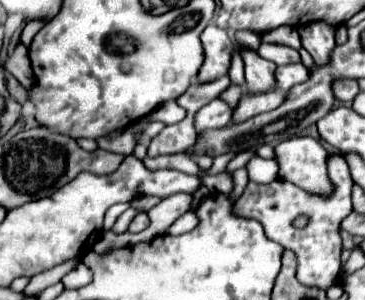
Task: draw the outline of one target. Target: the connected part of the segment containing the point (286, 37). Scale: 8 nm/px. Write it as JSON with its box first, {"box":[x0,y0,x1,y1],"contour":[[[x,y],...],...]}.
{"box":[263,28,301,50],"contour":[[[279,28],[279,30],[273,30],[269,34],[263,34],[263,42],[283,44],[283,46],[291,46],[295,50],[301,48],[301,40],[299,40],[299,34],[297,34],[297,28]]]}

